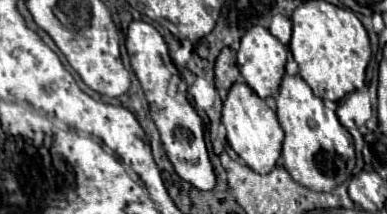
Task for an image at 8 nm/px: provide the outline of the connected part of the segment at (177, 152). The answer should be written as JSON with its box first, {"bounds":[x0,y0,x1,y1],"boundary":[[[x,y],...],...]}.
{"bounds":[125,21,215,191],"boundary":[[[133,21],[129,25],[125,45],[127,45],[133,73],[137,75],[137,79],[143,87],[145,99],[149,101],[151,117],[159,129],[163,147],[167,151],[171,165],[175,167],[175,173],[183,181],[197,187],[199,191],[213,189],[215,173],[213,173],[213,165],[209,161],[209,153],[205,147],[203,121],[201,121],[197,109],[193,107],[193,103],[187,99],[187,83],[183,81],[181,73],[173,65],[169,51],[167,51],[167,43],[163,41],[163,37],[159,35],[159,31],[153,25],[149,25],[145,21]]]}

